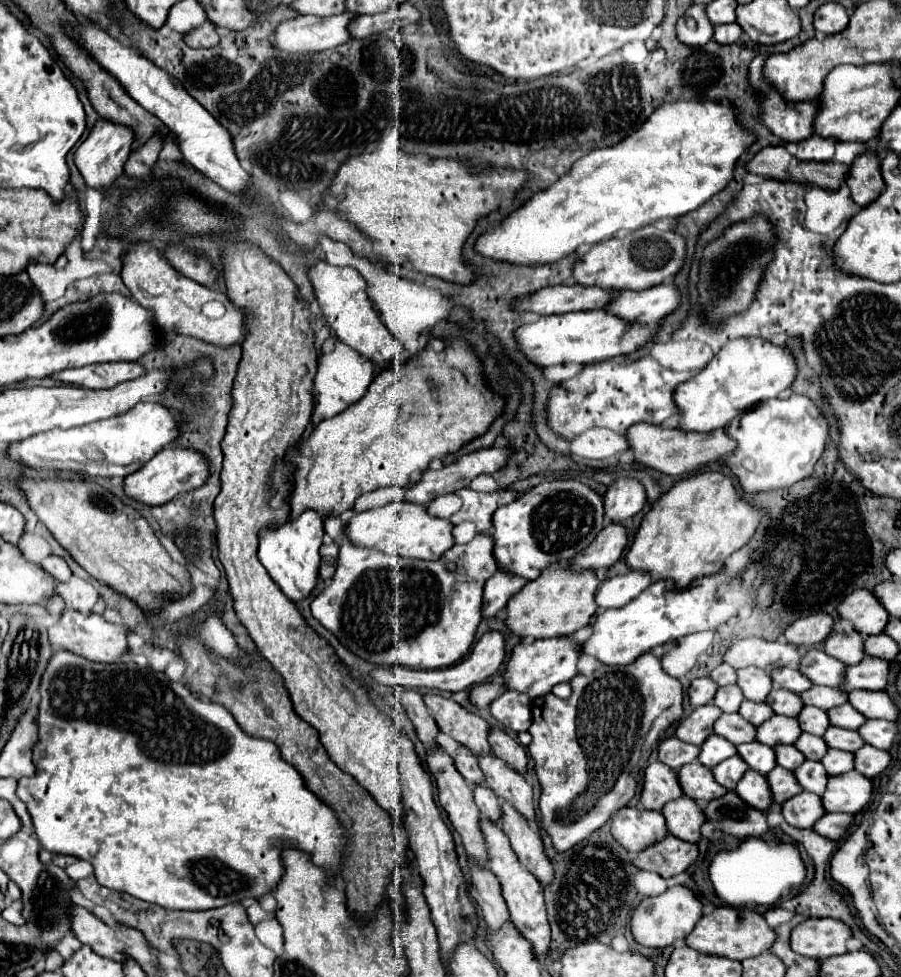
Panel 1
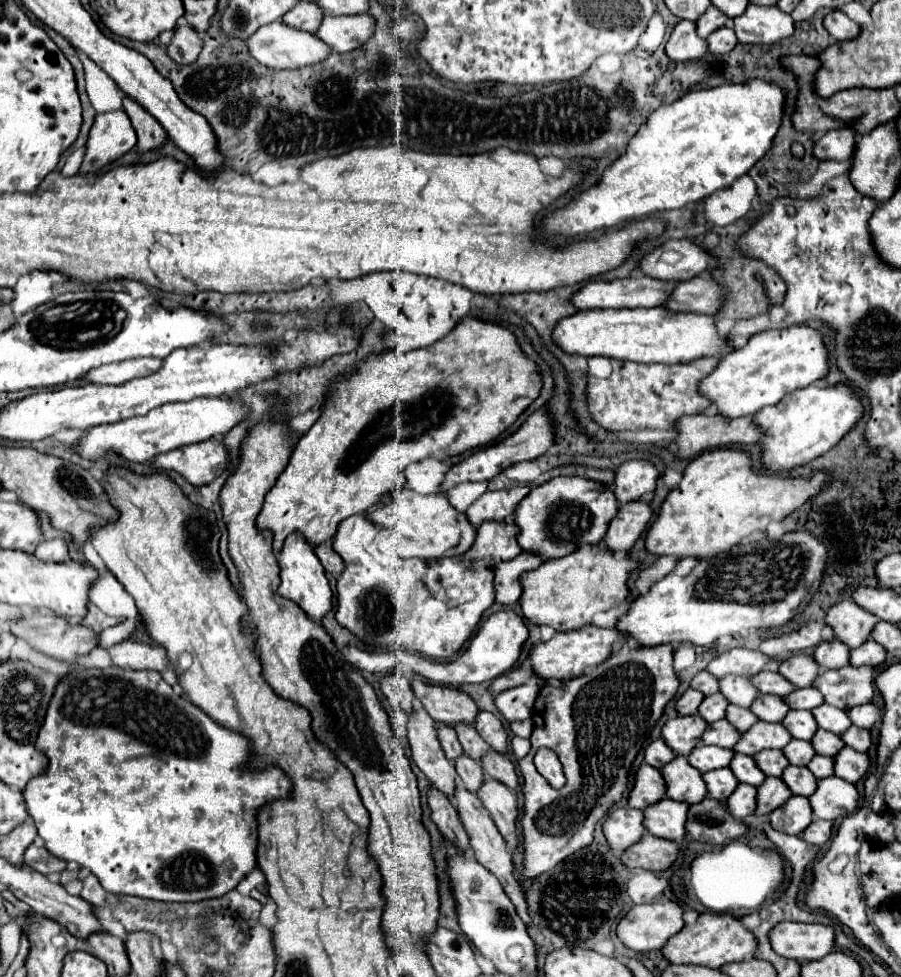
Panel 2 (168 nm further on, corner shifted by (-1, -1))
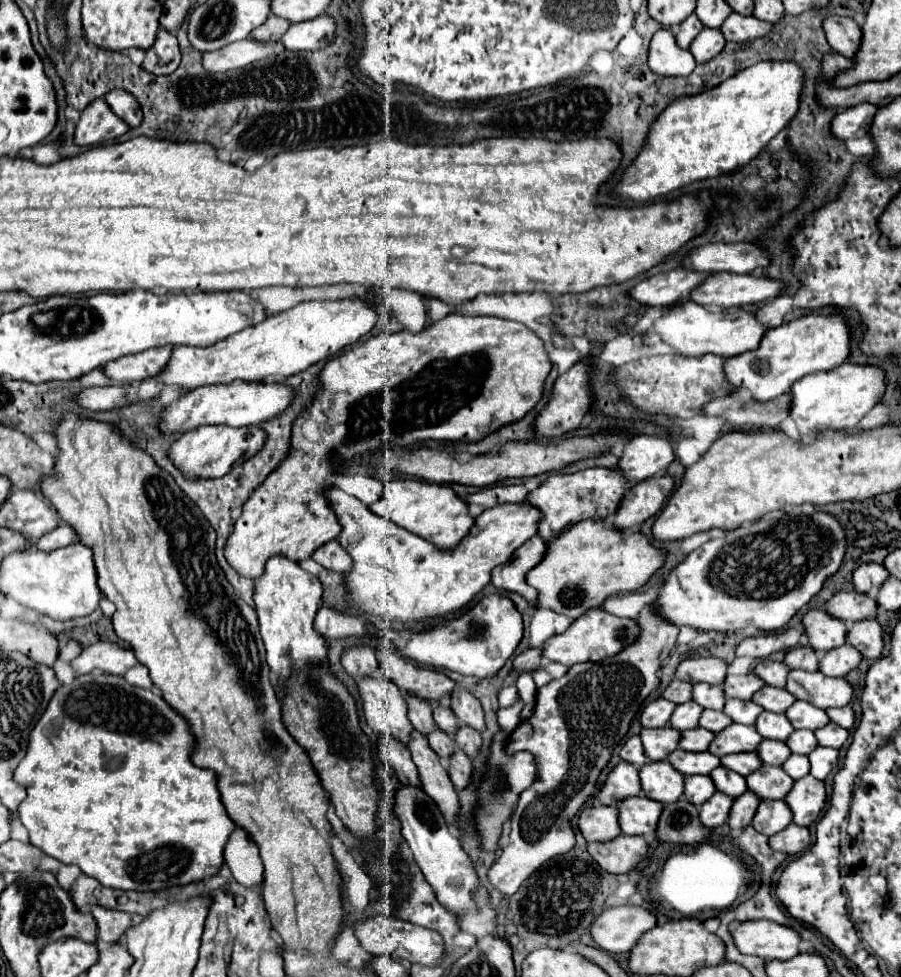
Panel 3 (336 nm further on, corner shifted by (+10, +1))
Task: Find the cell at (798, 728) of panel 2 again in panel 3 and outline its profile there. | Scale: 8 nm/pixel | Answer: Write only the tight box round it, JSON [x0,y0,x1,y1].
[755,712,795,742]

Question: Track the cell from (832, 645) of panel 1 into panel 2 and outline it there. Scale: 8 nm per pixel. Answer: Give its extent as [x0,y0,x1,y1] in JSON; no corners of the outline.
[814,640,850,670]

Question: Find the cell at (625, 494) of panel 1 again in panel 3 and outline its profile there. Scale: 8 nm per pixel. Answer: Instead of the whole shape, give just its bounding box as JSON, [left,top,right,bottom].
[619,434,673,484]

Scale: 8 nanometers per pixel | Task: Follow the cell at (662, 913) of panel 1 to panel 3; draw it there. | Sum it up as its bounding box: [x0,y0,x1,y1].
[589,906,655,954]

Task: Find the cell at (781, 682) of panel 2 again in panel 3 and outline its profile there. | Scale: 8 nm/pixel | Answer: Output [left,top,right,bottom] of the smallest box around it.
[723,676,765,700]

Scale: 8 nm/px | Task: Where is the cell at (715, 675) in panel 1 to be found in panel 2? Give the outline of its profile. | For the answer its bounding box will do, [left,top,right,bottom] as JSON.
[692,672,720,696]

